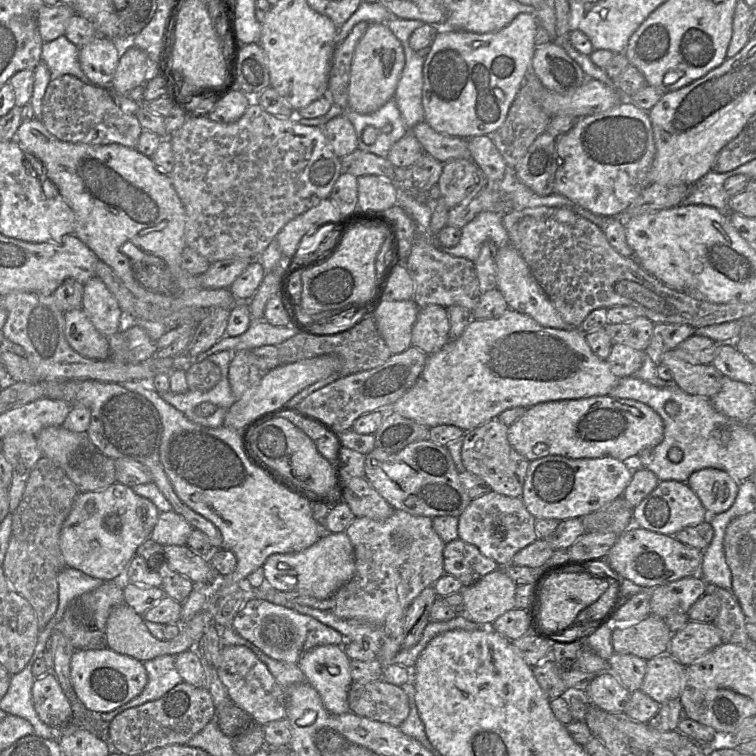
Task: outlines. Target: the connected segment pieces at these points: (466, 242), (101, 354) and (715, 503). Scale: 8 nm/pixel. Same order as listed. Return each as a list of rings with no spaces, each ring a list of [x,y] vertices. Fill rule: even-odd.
[[[490,211],[480,212],[461,229],[460,241],[456,246],[441,246],[438,236],[434,237],[434,244],[447,254],[463,257],[475,263],[485,242],[491,241],[498,248],[510,244],[502,218],[503,215],[498,213]]]
[[[82,307],[65,312],[64,317],[64,336],[74,351],[91,360],[110,358],[109,339],[94,327]]]
[[[716,468],[697,470],[686,483],[698,496],[708,515],[728,510],[736,499],[739,486],[727,472]]]

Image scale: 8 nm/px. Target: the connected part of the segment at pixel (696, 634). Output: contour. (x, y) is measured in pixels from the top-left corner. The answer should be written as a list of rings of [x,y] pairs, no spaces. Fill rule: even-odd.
[[[689,621],[672,633],[668,653],[688,666],[722,643],[720,632],[712,622]]]

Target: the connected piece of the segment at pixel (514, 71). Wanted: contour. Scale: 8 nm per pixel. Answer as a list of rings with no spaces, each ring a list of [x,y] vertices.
[[[520,13],[511,23],[495,32],[473,33],[439,28],[429,46],[423,67],[425,121],[439,133],[464,139],[488,135],[500,128],[525,77],[532,72],[531,62],[536,49],[534,38],[538,27],[540,25],[535,15]]]

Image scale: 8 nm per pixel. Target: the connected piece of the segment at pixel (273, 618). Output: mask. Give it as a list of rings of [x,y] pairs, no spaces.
[[[248,599],[235,615],[231,626],[240,636],[253,643],[269,657],[293,664],[298,664],[302,655],[316,646],[328,644],[342,646],[344,643],[344,638],[338,631],[314,617],[264,599]]]

